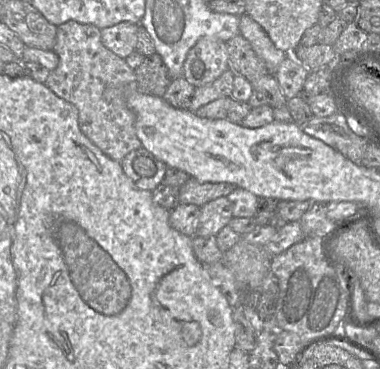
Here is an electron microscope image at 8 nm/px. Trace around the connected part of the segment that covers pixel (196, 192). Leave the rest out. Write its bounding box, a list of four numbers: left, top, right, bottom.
[179,177,237,207]

